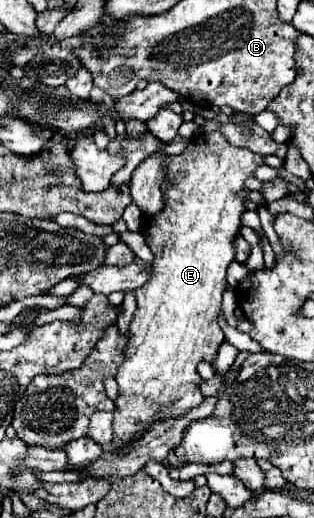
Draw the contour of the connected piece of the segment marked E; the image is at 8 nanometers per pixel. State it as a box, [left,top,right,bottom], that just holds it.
[112,130,262,454]

